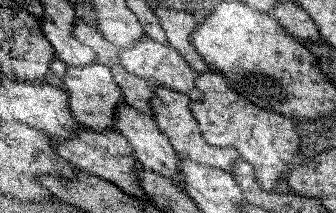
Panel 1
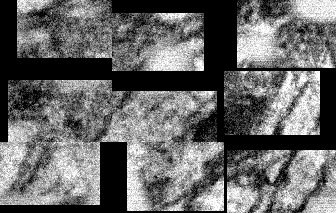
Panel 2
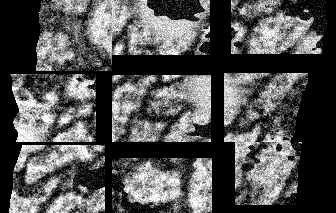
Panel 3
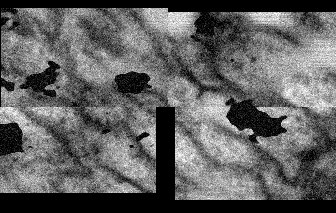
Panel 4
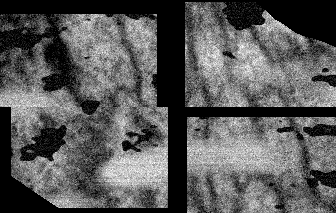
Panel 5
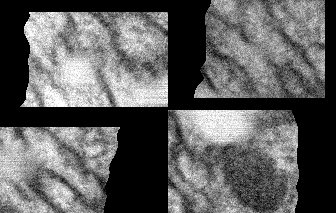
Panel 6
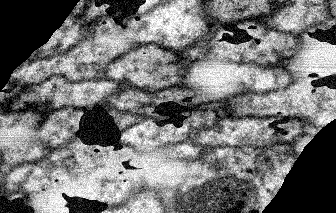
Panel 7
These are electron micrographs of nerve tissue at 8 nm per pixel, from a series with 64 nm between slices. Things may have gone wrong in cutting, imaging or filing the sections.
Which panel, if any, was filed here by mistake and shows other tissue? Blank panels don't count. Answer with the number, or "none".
2

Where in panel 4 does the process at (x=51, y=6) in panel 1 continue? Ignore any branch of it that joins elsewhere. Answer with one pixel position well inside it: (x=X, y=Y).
(x=73, y=37)

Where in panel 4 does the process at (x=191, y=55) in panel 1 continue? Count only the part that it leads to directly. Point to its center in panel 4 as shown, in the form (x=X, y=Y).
(x=195, y=55)

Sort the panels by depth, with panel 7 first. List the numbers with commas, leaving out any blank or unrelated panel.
7, 6, 5, 4, 3, 1

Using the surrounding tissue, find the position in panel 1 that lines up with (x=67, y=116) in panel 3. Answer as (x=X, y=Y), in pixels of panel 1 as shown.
(x=155, y=22)

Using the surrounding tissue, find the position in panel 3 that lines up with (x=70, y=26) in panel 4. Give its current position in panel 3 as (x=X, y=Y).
(x=65, y=201)

